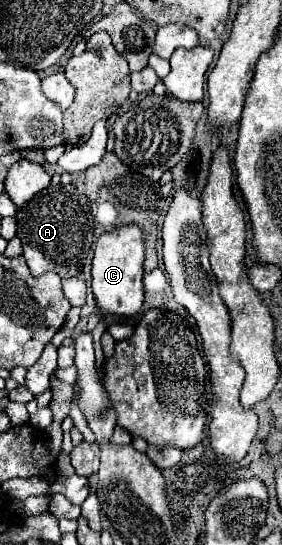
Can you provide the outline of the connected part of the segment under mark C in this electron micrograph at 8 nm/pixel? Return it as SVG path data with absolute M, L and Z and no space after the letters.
M137 224L119 226L99 236L93 258L93 294L101 316L129 320L143 308L143 232Z

